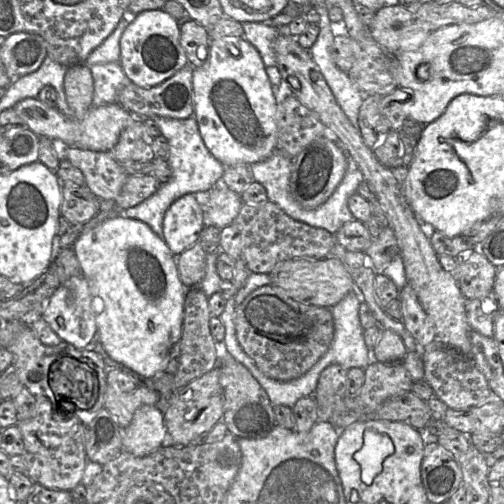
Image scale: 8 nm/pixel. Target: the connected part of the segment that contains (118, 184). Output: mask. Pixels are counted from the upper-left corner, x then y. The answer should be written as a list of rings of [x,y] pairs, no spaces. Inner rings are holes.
[[[68,147],[65,157],[81,170],[85,185],[103,202],[114,202],[129,176],[110,152]]]

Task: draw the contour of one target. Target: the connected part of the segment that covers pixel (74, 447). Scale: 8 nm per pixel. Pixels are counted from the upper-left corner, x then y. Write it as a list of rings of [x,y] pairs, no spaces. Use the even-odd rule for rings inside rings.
[[[35,396],[35,416],[27,420],[18,421],[16,424],[23,437],[24,452],[28,476],[34,483],[38,483],[48,489],[71,491],[81,482],[88,462],[85,452],[85,425],[79,419],[62,420],[53,411],[51,401],[45,396]]]

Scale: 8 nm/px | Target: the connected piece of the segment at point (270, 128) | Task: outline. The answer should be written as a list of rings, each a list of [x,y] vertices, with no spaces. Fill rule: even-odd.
[[[223,36],[222,39],[215,39],[210,41],[209,57],[205,63],[194,69],[192,75],[192,88],[194,96],[194,117],[197,121],[200,135],[210,153],[219,160],[224,166],[245,163],[253,164],[262,161],[269,157],[271,153],[277,148],[278,142],[278,128],[277,128],[277,101],[272,92],[272,84],[266,73],[266,66],[263,63],[260,53],[250,42],[244,37],[237,38],[232,36]],[[233,44],[240,52],[239,56],[232,56],[228,51],[228,45]]]

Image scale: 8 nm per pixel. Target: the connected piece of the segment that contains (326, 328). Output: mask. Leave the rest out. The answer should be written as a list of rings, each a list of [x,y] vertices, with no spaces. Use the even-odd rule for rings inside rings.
[[[272,284],[256,289],[241,304],[236,306],[235,328],[237,340],[245,353],[254,360],[256,366],[264,375],[278,381],[293,380],[305,374],[328,351],[334,338],[334,321],[330,308],[298,302],[290,297],[284,289]]]

